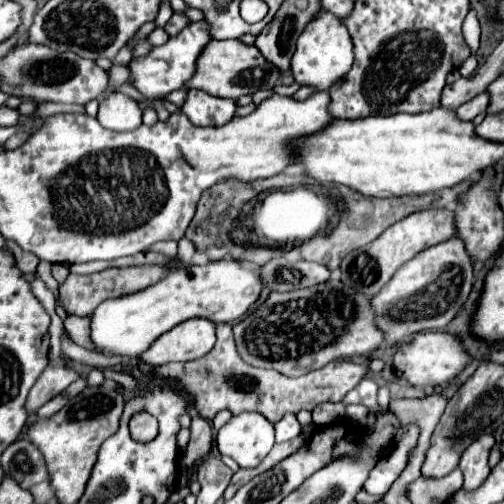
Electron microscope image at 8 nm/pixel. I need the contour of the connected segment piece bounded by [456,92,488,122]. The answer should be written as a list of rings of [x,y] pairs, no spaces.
[[[482,92],[482,94],[478,94],[476,98],[468,100],[464,106],[460,106],[460,108],[456,110],[456,118],[460,116],[464,122],[466,122],[466,120],[472,120],[472,118],[478,116],[480,112],[484,112],[486,106],[488,106],[488,94]]]

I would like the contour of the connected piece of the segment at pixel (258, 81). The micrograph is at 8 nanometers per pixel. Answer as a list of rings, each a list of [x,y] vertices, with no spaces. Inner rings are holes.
[[[212,40],[208,48],[202,50],[196,62],[196,74],[192,76],[192,80],[186,82],[186,88],[204,90],[206,94],[220,98],[240,98],[246,94],[254,94],[258,90],[274,88],[278,78],[282,76],[272,64],[268,64],[262,58],[256,46],[246,46],[238,40]]]

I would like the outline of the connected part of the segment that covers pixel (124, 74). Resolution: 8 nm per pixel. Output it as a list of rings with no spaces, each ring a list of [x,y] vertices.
[[[112,66],[110,68],[110,88],[118,88],[128,80],[128,68],[126,66]]]

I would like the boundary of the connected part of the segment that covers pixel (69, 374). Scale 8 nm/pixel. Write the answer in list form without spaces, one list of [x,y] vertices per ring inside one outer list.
[[[48,366],[40,374],[40,378],[36,380],[36,384],[32,386],[32,390],[28,394],[26,410],[28,412],[36,412],[50,398],[54,398],[62,390],[66,390],[76,378],[78,378],[78,374],[72,368],[66,368],[66,366]]]

